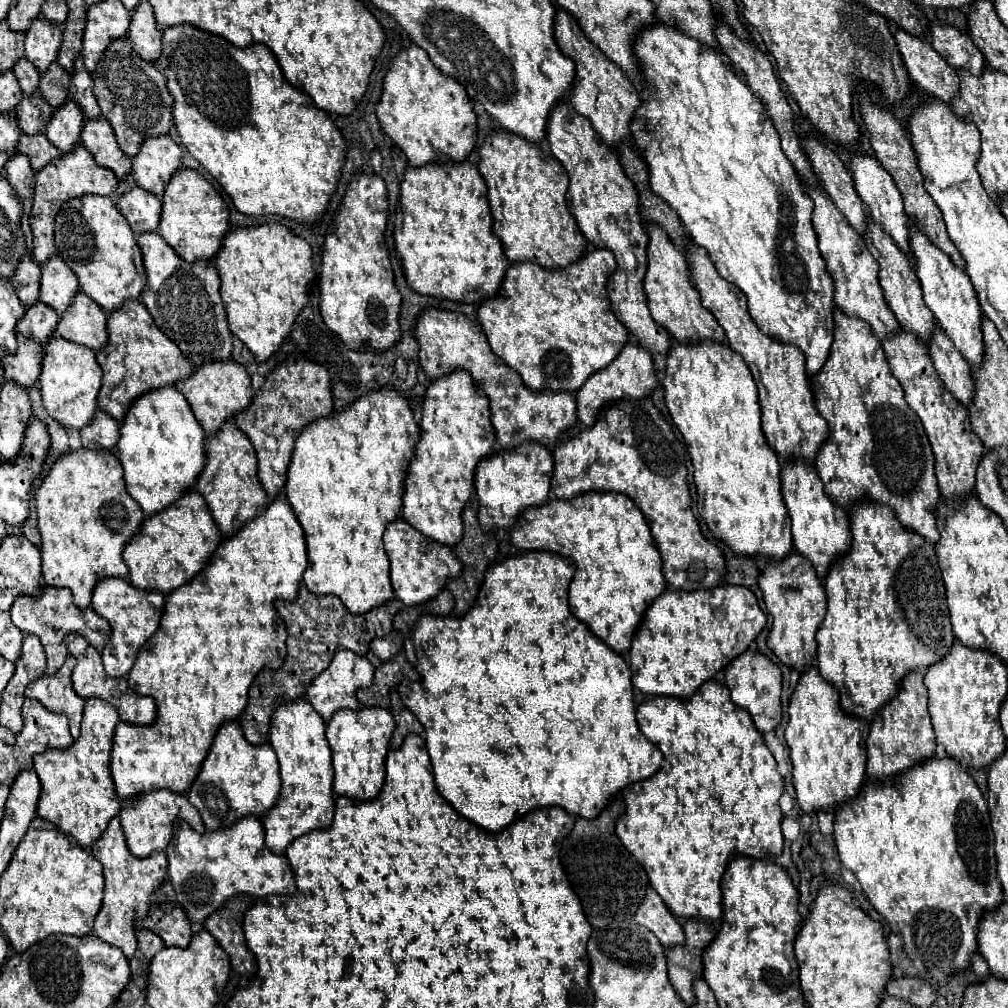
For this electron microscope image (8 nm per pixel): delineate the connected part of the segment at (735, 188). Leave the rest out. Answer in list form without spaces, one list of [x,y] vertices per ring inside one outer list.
[[[659,22],[661,26],[649,26],[645,30],[639,32],[637,36],[637,44],[635,44],[635,54],[641,62],[641,70],[643,70],[643,78],[645,78],[645,88],[641,92],[641,100],[643,106],[637,110],[637,116],[631,124],[631,132],[635,136],[635,146],[639,148],[639,152],[643,154],[643,158],[649,164],[649,174],[651,174],[651,190],[661,196],[681,218],[683,228],[687,230],[687,234],[691,236],[691,240],[705,248],[713,260],[713,264],[717,266],[719,274],[735,284],[739,290],[743,290],[743,294],[747,296],[747,306],[749,312],[753,316],[753,320],[757,322],[759,330],[765,332],[767,336],[779,340],[779,342],[789,342],[795,344],[803,350],[805,354],[805,368],[807,368],[807,376],[815,376],[819,372],[819,368],[825,364],[827,356],[829,356],[829,348],[833,342],[833,330],[835,330],[835,320],[833,320],[833,312],[835,312],[835,302],[833,302],[833,280],[827,272],[827,264],[825,258],[821,256],[819,248],[817,248],[817,234],[815,228],[811,224],[811,216],[813,216],[813,200],[807,196],[805,188],[801,186],[801,180],[793,168],[793,164],[789,164],[789,158],[781,152],[779,146],[779,136],[777,130],[773,128],[773,122],[769,120],[769,116],[765,116],[765,108],[761,104],[761,100],[757,100],[753,96],[753,92],[749,92],[749,86],[731,70],[729,58],[723,54],[717,54],[713,48],[681,34],[679,30]]]

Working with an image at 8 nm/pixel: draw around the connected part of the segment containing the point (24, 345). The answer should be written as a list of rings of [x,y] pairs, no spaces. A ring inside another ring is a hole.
[[[17,334],[17,352],[3,358],[3,370],[7,380],[15,380],[23,388],[33,386],[41,374],[41,360],[43,360],[43,346],[35,340],[29,340]]]

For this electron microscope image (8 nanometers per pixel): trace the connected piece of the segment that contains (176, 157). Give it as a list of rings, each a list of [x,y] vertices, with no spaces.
[[[155,136],[145,140],[145,144],[141,144],[141,152],[137,152],[137,156],[133,156],[131,160],[131,176],[135,184],[153,192],[155,196],[163,194],[169,178],[179,168],[181,168],[181,148],[171,140],[171,136]]]

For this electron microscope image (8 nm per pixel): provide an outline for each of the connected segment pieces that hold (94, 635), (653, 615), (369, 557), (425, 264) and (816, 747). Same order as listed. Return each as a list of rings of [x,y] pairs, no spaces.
[[[43,586],[39,596],[17,596],[17,600],[11,606],[11,620],[13,624],[27,634],[35,634],[39,636],[45,652],[47,652],[47,674],[55,674],[65,658],[67,658],[67,648],[63,644],[63,636],[69,632],[77,632],[81,634],[91,646],[95,646],[97,650],[101,650],[105,646],[105,642],[111,636],[111,628],[109,622],[99,616],[93,608],[77,608],[73,604],[71,592],[69,588],[53,588],[53,586]]]
[[[745,586],[715,590],[665,590],[645,612],[629,650],[631,682],[643,694],[691,698],[717,670],[745,652],[767,624],[755,594]]]
[[[379,388],[379,392],[369,392],[369,396],[361,396],[361,400],[355,400],[353,404],[349,404],[345,410],[341,412],[333,412],[329,418],[317,418],[311,424],[307,424],[301,434],[295,440],[295,448],[293,448],[293,456],[291,456],[291,464],[287,470],[287,482],[285,482],[285,494],[287,500],[291,502],[295,516],[299,520],[299,524],[305,530],[305,540],[307,540],[307,570],[303,574],[303,584],[309,588],[309,592],[313,594],[335,594],[341,598],[341,602],[347,606],[349,612],[357,614],[357,612],[369,612],[371,608],[375,608],[377,604],[387,602],[389,598],[393,598],[393,588],[391,588],[391,580],[389,580],[389,560],[387,554],[383,550],[383,532],[385,526],[389,522],[393,522],[395,518],[399,518],[399,510],[401,510],[401,486],[403,486],[403,476],[407,470],[407,462],[409,456],[413,456],[413,448],[419,440],[419,426],[413,418],[413,412],[407,404],[407,400],[393,388]]]
[[[469,160],[407,166],[395,214],[395,250],[407,284],[419,292],[455,302],[479,302],[499,292],[509,266],[491,230],[485,182]]]
[[[811,666],[805,670],[805,676],[799,678],[795,694],[789,702],[785,740],[793,762],[797,802],[807,814],[821,810],[835,812],[843,802],[853,800],[865,782],[865,734],[869,730],[869,722],[845,714],[837,696],[839,692],[819,676],[815,666]]]

